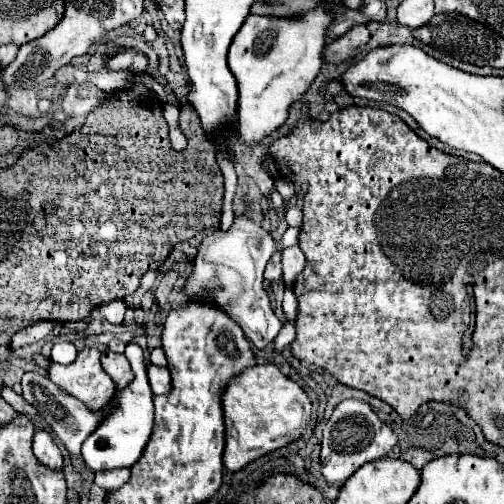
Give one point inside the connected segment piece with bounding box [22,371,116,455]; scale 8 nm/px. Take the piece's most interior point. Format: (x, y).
(72, 422)

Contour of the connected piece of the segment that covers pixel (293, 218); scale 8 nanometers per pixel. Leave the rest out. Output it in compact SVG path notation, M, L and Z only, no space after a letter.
M294 205L294 207L288 207L284 219L286 219L286 223L288 223L290 227L300 227L300 225L302 225L302 209L296 207L296 205Z

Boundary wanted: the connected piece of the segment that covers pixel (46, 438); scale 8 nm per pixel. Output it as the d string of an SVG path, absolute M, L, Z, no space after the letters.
M36 431L34 433L34 455L40 463L44 463L50 469L52 469L52 463L56 465L62 461L62 453L48 431Z

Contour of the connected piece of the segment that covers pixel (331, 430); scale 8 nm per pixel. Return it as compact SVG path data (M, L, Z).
M346 399L336 405L332 417L324 425L324 439L320 451L320 473L326 481L342 485L354 471L358 471L364 463L386 457L386 453L396 445L394 431L378 419L372 407L366 401Z

